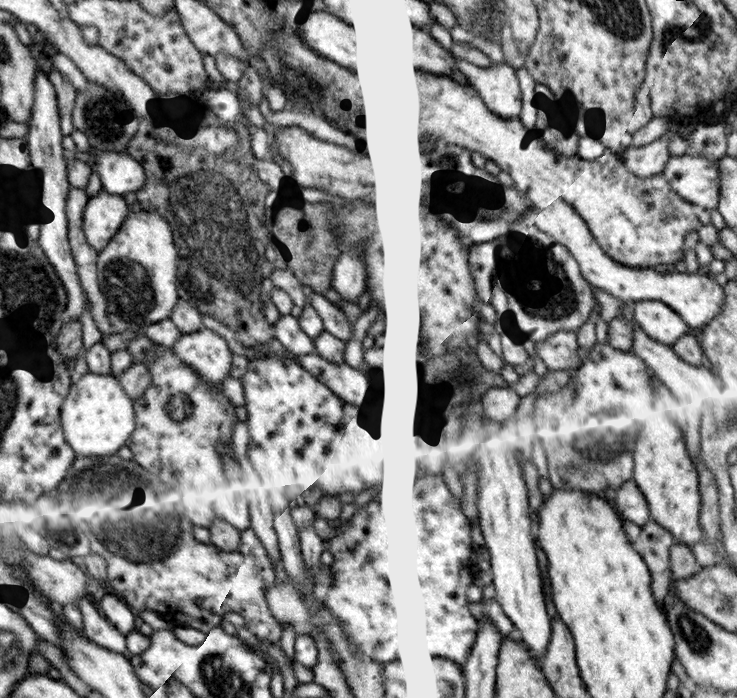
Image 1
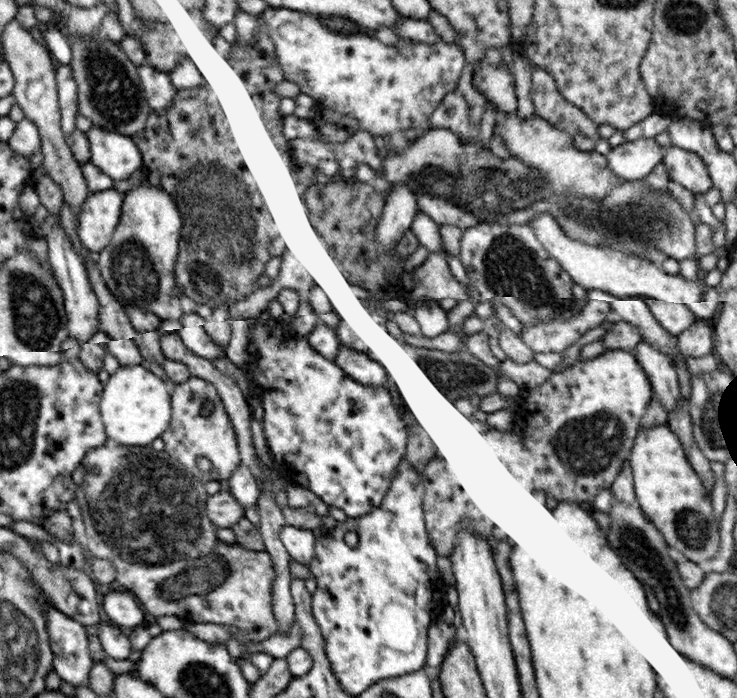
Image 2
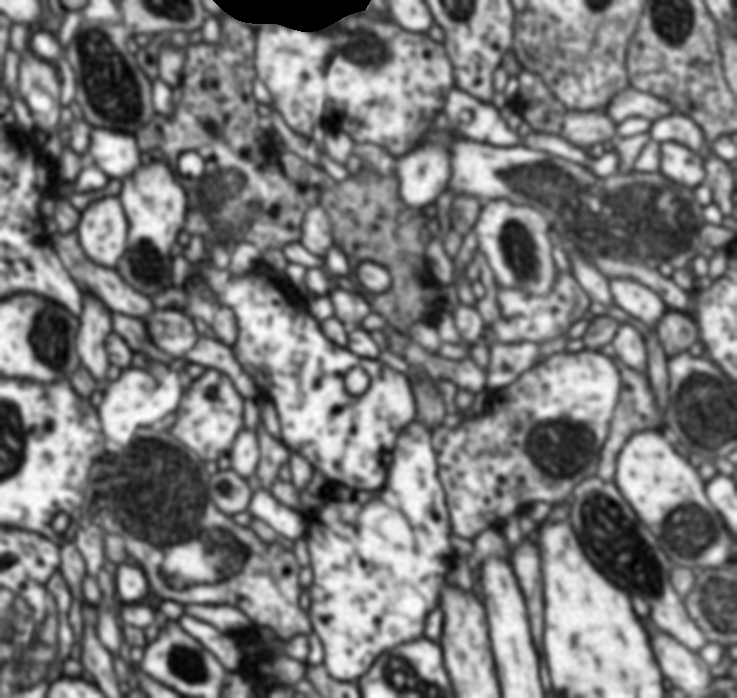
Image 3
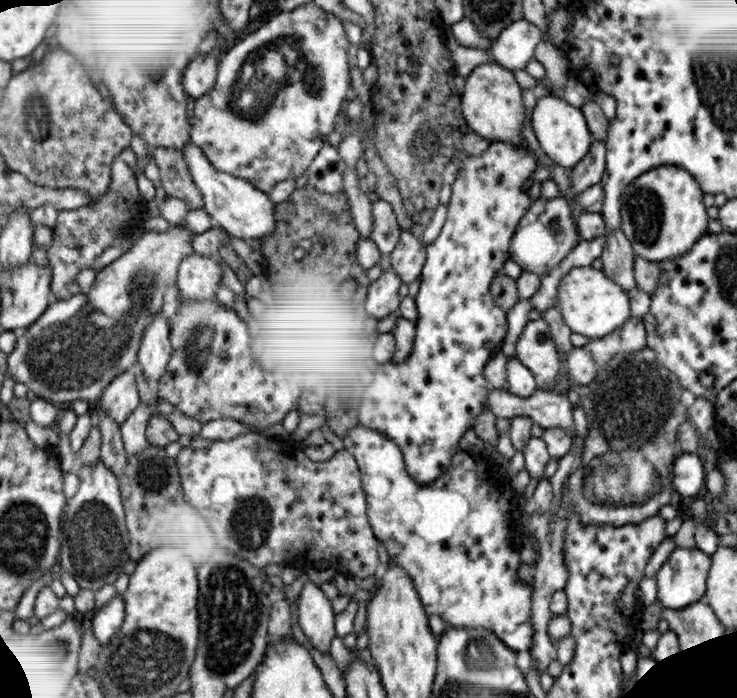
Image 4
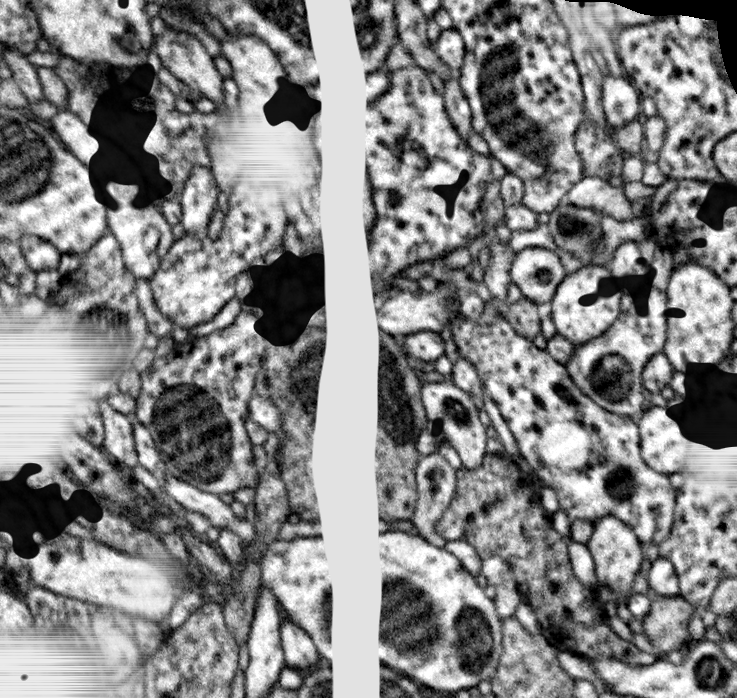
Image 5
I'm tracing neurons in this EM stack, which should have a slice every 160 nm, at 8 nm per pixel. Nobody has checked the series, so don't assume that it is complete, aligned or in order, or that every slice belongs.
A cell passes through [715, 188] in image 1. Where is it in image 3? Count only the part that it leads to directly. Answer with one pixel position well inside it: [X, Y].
[679, 162]

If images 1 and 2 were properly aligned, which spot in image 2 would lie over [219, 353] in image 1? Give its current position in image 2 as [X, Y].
[246, 351]

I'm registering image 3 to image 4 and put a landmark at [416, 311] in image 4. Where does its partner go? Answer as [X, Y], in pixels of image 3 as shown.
[315, 321]

